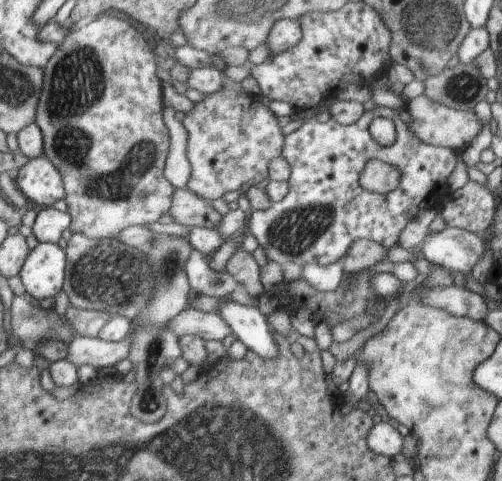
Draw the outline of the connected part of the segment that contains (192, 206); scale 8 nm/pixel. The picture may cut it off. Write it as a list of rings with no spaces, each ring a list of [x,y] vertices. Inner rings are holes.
[[[176,188],[172,195],[172,205],[168,211],[172,221],[188,228],[211,228],[222,222],[222,213],[210,206],[209,202],[196,196],[187,188]]]

